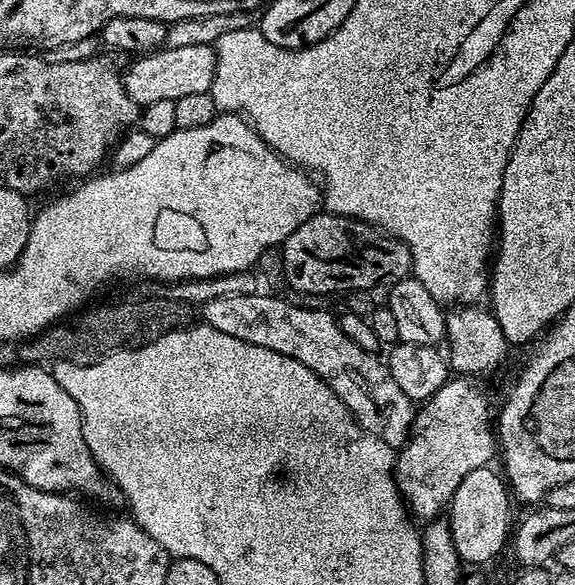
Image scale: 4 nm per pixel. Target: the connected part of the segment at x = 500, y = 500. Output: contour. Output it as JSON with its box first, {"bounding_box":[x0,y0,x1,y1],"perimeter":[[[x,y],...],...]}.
{"bounding_box":[448,466,512,566],"perimeter":[[[490,466],[476,468],[476,472],[468,472],[464,476],[460,488],[452,496],[448,507],[448,521],[451,528],[452,543],[461,561],[474,566],[482,566],[490,562],[502,549],[507,549],[508,539],[512,534],[512,518],[510,522],[510,502],[512,494],[504,481],[503,475]]]}

